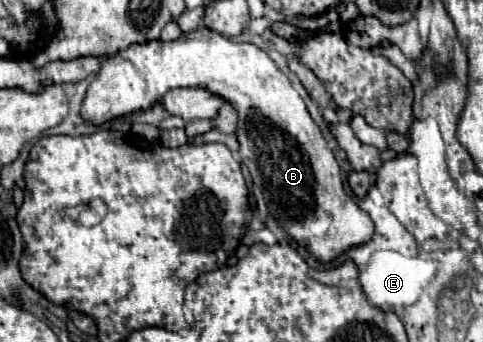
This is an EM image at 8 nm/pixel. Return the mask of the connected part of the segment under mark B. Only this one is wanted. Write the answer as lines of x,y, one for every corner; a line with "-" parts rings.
199,27
191,33
183,33
175,41
151,41
145,45
131,45
129,49
117,51
109,55
101,63
101,71
95,81
89,85
87,95
81,105
81,117
91,125
103,125
107,121
131,115
139,109
147,111
161,103
165,93
175,87
197,87
213,91
229,101
239,113
237,139
241,143
241,159
249,167
253,183
263,189
265,203
269,213
281,223
281,227
301,245
305,245
319,261
329,263
337,255
345,251
345,247
363,245
373,235
373,221
359,205
345,193
341,181
341,169
335,161
331,149
327,149
325,139
311,119
303,99
293,89
291,81
279,67
271,61
271,57
251,43
233,43
217,31
207,27

